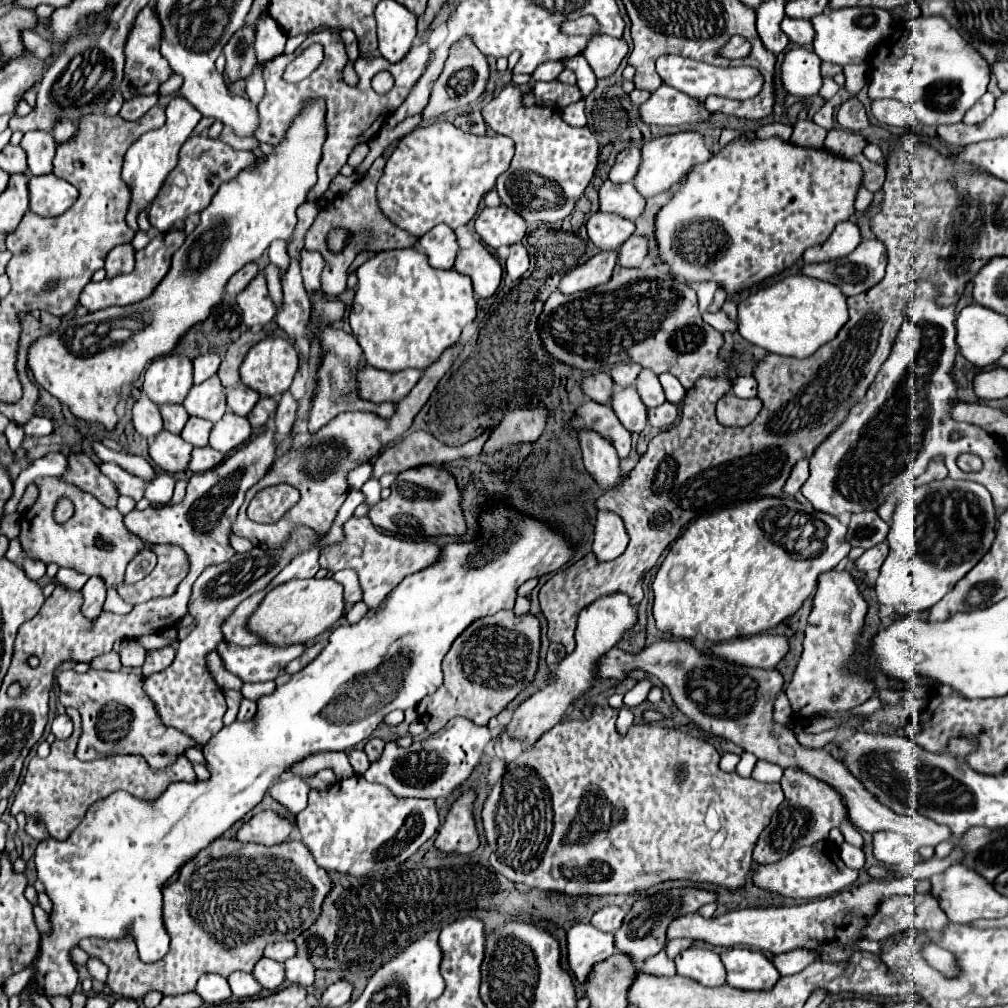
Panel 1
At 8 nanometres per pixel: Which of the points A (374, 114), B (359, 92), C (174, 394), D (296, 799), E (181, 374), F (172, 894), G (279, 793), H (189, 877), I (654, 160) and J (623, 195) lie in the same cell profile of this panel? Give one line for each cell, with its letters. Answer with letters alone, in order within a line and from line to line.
A B
C E
D G
F H
I
J

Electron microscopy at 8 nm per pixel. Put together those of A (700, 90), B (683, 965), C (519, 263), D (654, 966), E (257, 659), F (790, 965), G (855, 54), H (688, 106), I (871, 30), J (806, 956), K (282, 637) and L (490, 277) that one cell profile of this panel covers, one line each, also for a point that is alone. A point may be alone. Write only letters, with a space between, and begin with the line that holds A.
A
B
C
D
E
F J
G I
H
K
L

